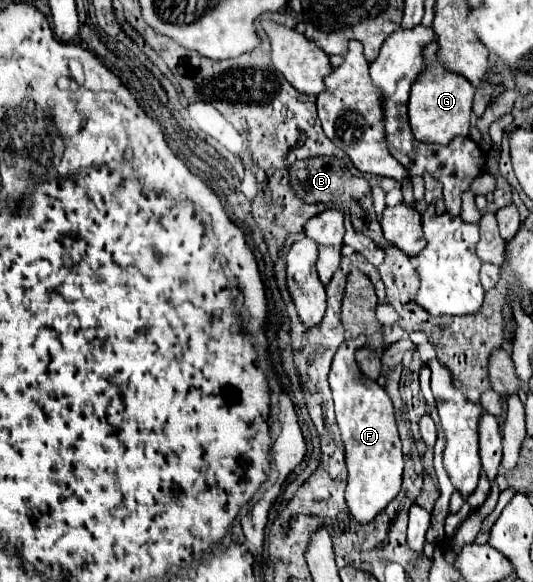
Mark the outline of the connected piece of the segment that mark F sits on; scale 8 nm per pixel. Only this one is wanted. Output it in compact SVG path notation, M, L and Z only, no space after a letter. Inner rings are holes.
M365 336L345 340L339 346L331 364L329 384L335 400L335 418L345 444L345 462L349 470L345 500L351 516L357 522L367 524L399 494L403 454L389 394L377 382L371 384L371 380L363 376L355 362L355 352L361 346L365 346Z

